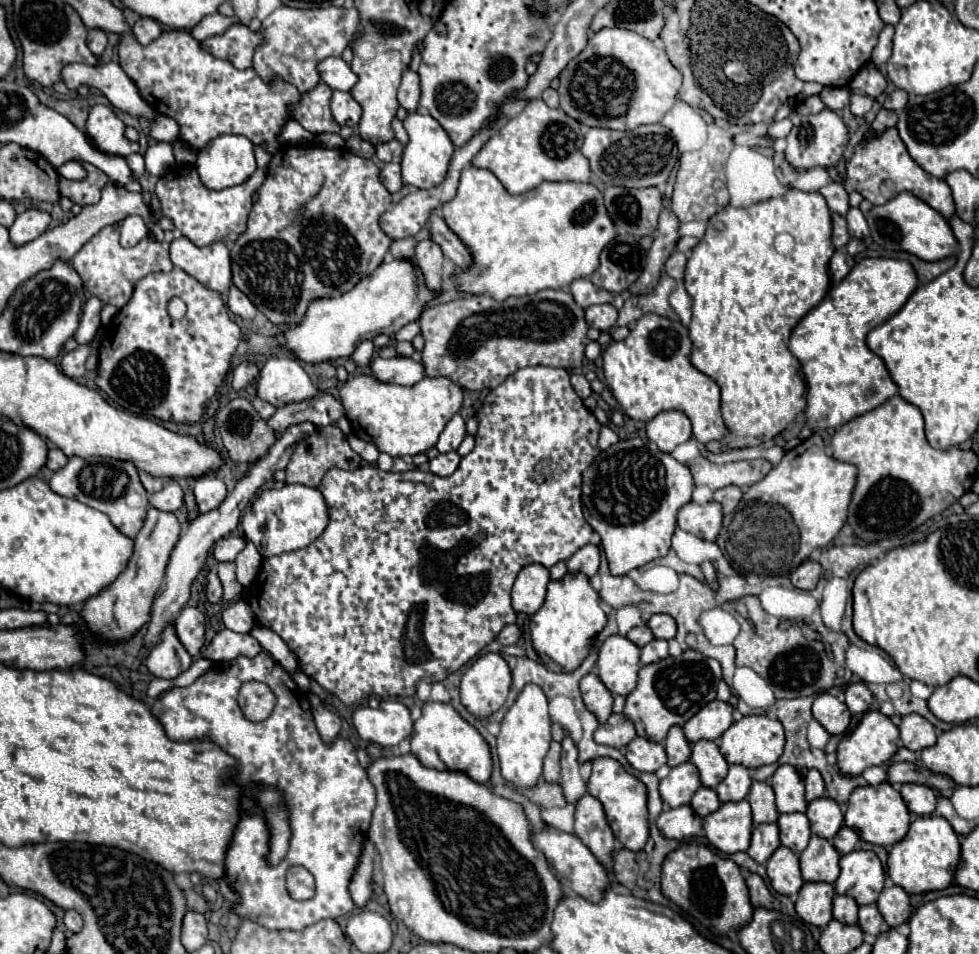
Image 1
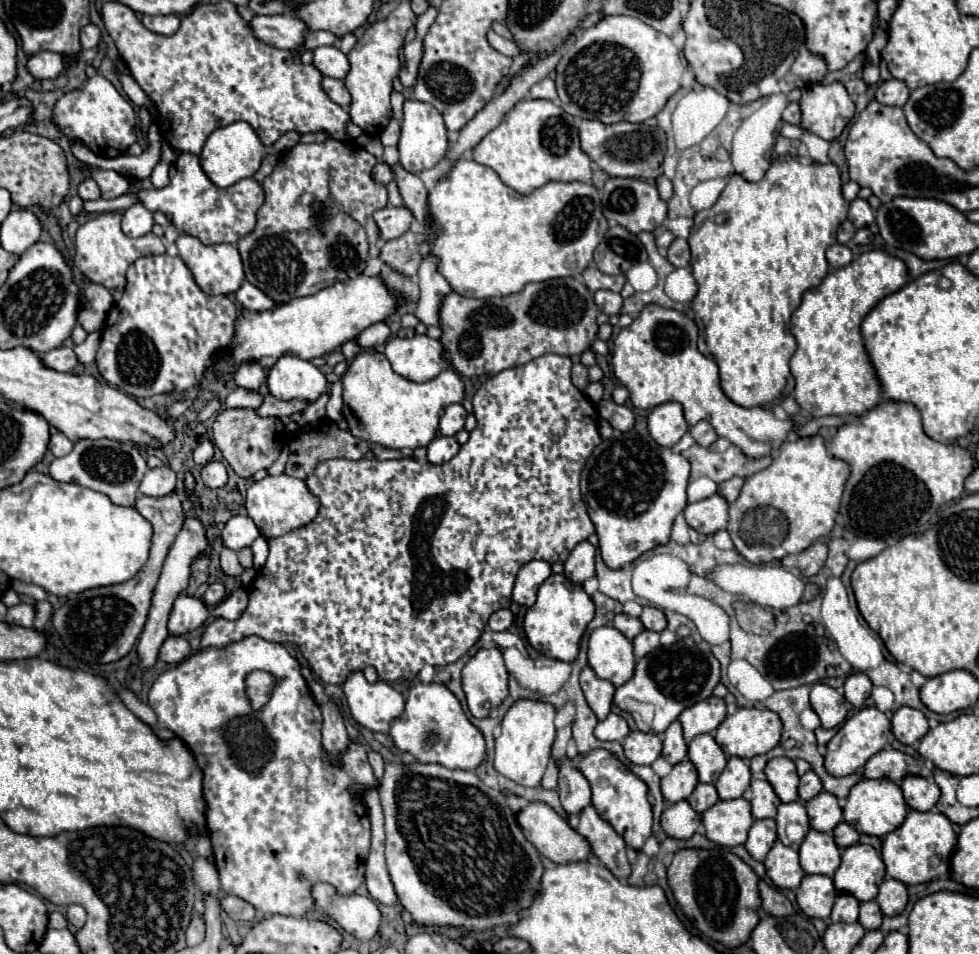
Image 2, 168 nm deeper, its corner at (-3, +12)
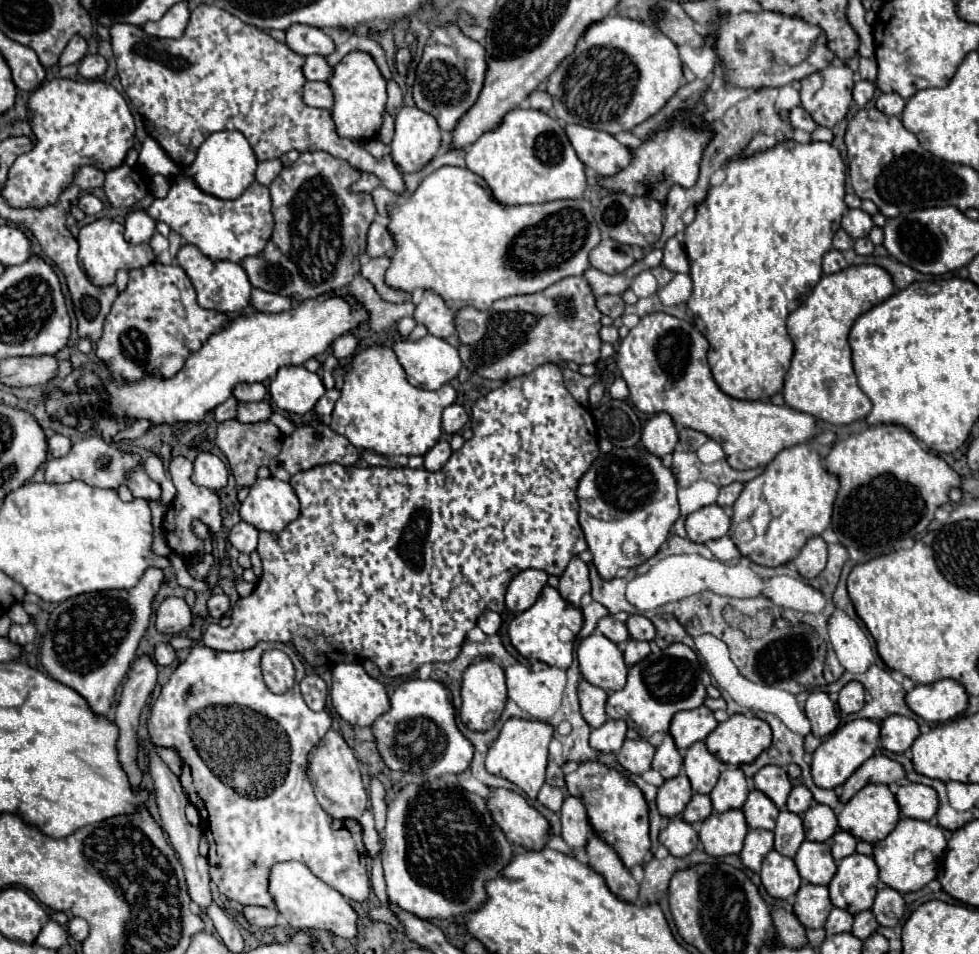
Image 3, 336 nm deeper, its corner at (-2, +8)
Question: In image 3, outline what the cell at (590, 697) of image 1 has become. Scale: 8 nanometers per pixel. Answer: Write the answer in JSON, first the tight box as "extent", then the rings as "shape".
{"extent":[579,681,607,727],"shape":[[[579,681],[579,703],[581,703],[581,715],[591,727],[599,727],[607,721],[605,715],[605,703],[607,693],[601,687],[591,685],[589,681]]]}

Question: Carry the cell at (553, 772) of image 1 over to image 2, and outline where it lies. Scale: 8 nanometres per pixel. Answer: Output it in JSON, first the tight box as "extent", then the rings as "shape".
{"extent":[542,761,558,789],"shape":[[[550,761],[548,769],[546,769],[544,777],[542,777],[542,787],[544,789],[556,789],[556,783],[558,783],[558,767],[556,767],[554,761]]]}

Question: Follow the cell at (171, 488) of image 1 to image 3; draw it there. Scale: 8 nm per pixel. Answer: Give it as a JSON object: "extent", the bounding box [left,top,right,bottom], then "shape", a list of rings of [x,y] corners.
{"extent":[127,469,161,499],"shape":[[[137,469],[127,477],[127,487],[135,497],[141,499],[159,499],[161,497],[161,485],[147,477],[145,469]]]}

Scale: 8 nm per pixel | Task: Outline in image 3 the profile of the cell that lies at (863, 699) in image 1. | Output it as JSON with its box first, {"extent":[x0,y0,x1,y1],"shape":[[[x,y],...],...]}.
{"extent":[837,681,865,713],"shape":[[[851,681],[847,683],[841,691],[839,691],[839,701],[837,701],[839,709],[843,713],[857,713],[863,705],[865,705],[865,687],[859,681]]]}

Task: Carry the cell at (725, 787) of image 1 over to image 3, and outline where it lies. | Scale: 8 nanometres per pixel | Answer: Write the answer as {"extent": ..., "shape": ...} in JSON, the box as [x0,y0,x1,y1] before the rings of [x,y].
{"extent":[709,767,749,813],"shape":[[[729,767],[721,773],[715,789],[709,793],[711,801],[713,801],[713,809],[723,813],[729,809],[741,809],[749,789],[745,783],[745,773],[741,771],[741,767]]]}

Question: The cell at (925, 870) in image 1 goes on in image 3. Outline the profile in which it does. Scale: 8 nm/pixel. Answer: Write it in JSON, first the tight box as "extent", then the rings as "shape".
{"extent":[873,817,947,893],"shape":[[[901,817],[897,827],[879,843],[873,845],[873,859],[879,867],[879,879],[899,891],[899,893],[909,893],[909,891],[919,891],[923,889],[929,881],[933,881],[937,877],[937,869],[935,869],[935,863],[927,865],[927,867],[919,867],[915,865],[913,861],[913,853],[917,849],[929,849],[933,851],[933,855],[939,859],[943,857],[945,853],[945,847],[947,847],[947,839],[943,835],[943,829],[939,825],[933,825],[929,821],[919,821],[919,819],[909,819],[909,817]]]}

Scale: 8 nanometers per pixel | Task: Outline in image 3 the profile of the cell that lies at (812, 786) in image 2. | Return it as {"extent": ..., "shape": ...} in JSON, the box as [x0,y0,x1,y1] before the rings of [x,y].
{"extent":[787,783,813,815],"shape":[[[801,783],[801,785],[793,787],[793,791],[791,791],[789,799],[787,799],[787,809],[791,809],[793,813],[803,815],[811,807],[811,803],[813,803],[811,791]]]}

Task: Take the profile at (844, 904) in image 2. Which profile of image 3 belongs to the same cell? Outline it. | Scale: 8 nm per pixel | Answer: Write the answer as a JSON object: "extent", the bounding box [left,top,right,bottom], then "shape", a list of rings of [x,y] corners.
{"extent":[825,907,853,935],"shape":[[[833,907],[829,917],[827,917],[825,931],[829,935],[833,935],[833,933],[847,933],[847,931],[851,931],[851,925],[853,925],[853,915],[849,911],[845,911],[845,909]]]}

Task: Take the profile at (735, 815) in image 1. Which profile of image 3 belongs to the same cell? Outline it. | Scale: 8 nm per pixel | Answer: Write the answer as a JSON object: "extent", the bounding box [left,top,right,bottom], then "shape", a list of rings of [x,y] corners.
{"extent":[699,809,749,855],"shape":[[[729,809],[725,813],[713,811],[699,829],[703,849],[713,855],[731,855],[743,849],[743,839],[749,827],[741,809]]]}

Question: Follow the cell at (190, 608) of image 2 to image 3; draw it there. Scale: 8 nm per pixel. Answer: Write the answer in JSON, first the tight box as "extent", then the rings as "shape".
{"extent":[157,597,193,635],"shape":[[[167,597],[161,607],[157,609],[157,631],[165,635],[175,635],[183,629],[187,629],[193,623],[193,613],[185,599],[179,597]]]}

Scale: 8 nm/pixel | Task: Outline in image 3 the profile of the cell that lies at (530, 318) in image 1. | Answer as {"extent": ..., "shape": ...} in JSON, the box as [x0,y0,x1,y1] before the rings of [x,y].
{"extent":[455,277,601,379],"shape":[[[565,277],[547,289],[531,295],[515,295],[507,299],[495,301],[489,309],[479,311],[475,307],[461,307],[455,311],[455,329],[459,337],[459,357],[467,371],[473,371],[485,379],[511,379],[523,373],[531,373],[535,367],[543,363],[563,365],[567,361],[575,361],[579,365],[597,363],[601,351],[601,311],[595,307],[595,297],[591,287],[583,277]]]}

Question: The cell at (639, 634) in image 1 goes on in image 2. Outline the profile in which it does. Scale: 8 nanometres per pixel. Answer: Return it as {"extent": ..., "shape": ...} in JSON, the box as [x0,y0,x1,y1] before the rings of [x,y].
{"extent":[612,613,644,639],"shape":[[[626,613],[616,615],[616,617],[612,619],[612,627],[616,627],[616,629],[618,629],[624,637],[628,637],[628,639],[634,639],[638,633],[644,631],[644,625],[640,623],[640,619],[630,617],[630,615],[626,615]]]}

